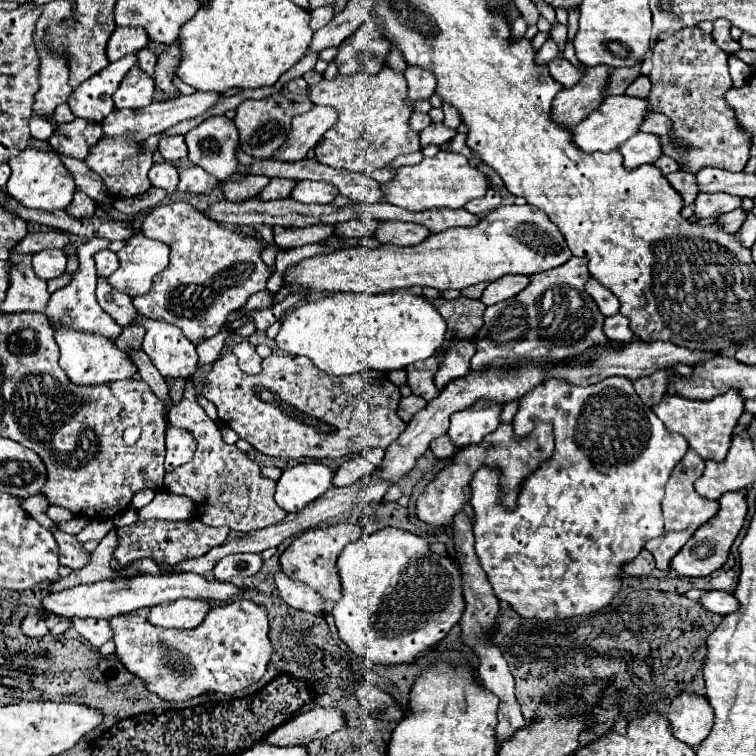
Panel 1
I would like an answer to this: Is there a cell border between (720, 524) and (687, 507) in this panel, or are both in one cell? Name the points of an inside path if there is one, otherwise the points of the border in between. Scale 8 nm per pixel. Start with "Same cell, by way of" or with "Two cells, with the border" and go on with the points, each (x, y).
Two cells, with the border (669, 563), (689, 542), (693, 533), (718, 513), (720, 507), (718, 500)

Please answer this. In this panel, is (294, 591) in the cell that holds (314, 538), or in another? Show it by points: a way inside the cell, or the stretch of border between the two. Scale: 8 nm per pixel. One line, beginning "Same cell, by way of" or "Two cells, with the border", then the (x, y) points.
Two cells, with the border (281, 570), (291, 579), (309, 585), (328, 605)

